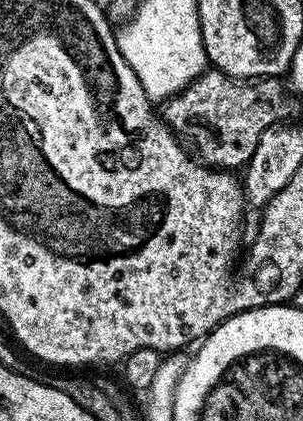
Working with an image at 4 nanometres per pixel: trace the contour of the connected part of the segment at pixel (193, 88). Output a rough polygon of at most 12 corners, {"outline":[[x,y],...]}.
{"outline":[[207,69],[165,100],[207,167],[245,168],[286,111],[278,77]]}

